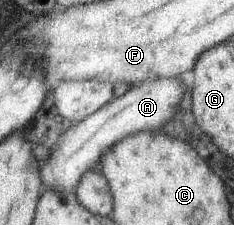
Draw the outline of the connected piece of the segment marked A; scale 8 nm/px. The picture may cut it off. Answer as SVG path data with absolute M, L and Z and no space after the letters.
M151 77L141 84L137 84L127 90L123 96L113 98L110 102L103 104L92 114L85 116L83 120L69 126L59 138L55 148L51 148L49 155L44 161L37 162L41 186L43 190L53 192L74 192L77 180L85 170L98 167L99 156L105 148L113 147L121 138L137 132L157 132L167 128L171 120L173 108L177 106L181 94L182 82L178 77Z

